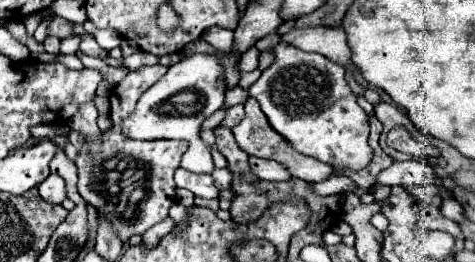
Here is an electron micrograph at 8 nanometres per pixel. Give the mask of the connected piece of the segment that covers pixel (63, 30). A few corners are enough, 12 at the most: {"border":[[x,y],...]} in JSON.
{"border":[[54,16],[48,24],[48,36],[64,40],[72,36],[72,22]]}

